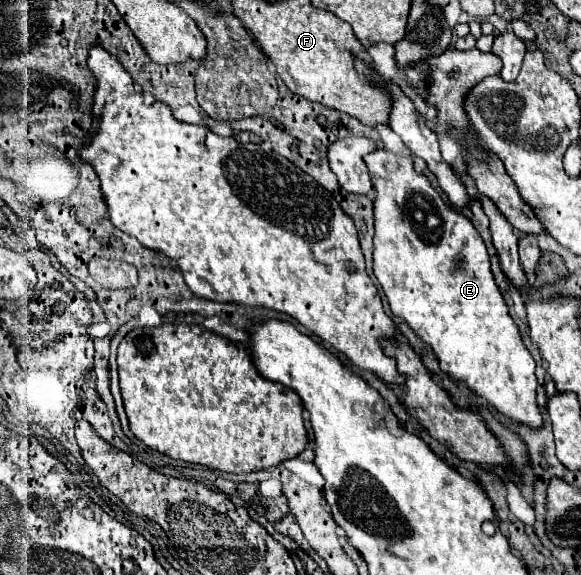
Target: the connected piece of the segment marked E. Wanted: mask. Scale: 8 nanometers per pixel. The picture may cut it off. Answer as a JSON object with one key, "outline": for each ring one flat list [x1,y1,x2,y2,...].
{"outline":[[378,149,364,157,376,191,374,199,374,275,382,285,390,309,404,319,412,331,432,347,440,369,454,381,464,383,478,397,486,399,500,415,518,421,532,431,542,427,542,413,536,405,534,359,524,347,518,325,508,315,508,305,490,271,490,257,480,233,470,219,442,201,424,175,418,175,410,157]]}

